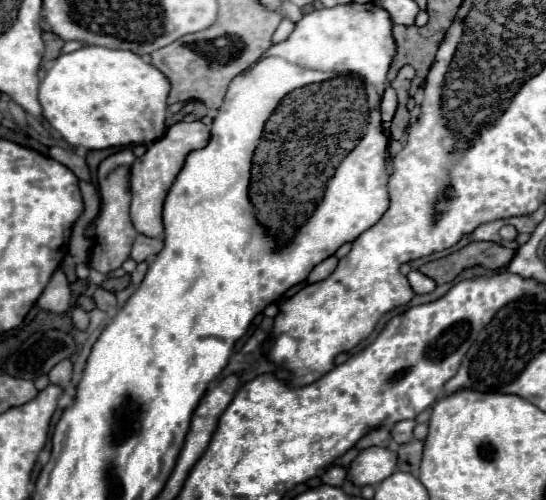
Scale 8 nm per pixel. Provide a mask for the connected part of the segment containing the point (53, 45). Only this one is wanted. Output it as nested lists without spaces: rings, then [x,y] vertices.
[[[44,33],[42,35],[42,39],[44,39],[44,43],[46,43],[46,53],[44,53],[44,63],[46,61],[50,61],[50,59],[56,59],[58,55],[60,55],[60,51],[62,51],[62,45],[64,45],[64,41],[58,37],[58,35],[54,35],[54,33]]]

